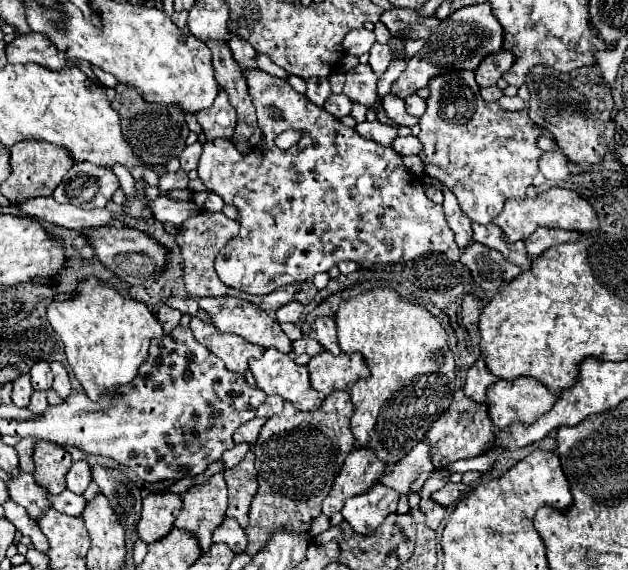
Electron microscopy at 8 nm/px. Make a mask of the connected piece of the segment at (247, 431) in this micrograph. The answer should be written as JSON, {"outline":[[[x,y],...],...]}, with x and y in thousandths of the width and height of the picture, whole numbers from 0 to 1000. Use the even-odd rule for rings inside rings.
{"outline":[[[411,732],[401,735],[401,739],[395,739],[392,746],[385,746],[385,753],[376,756],[373,777],[395,777],[395,781],[404,781],[408,770],[411,770],[411,760],[414,760],[414,753],[417,753],[417,746],[420,746],[420,735],[411,735]]]}

